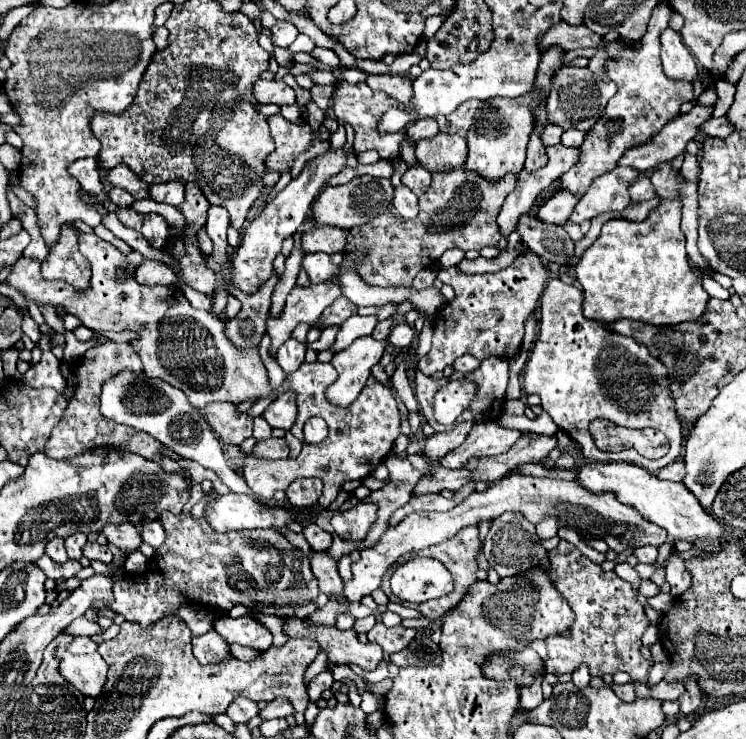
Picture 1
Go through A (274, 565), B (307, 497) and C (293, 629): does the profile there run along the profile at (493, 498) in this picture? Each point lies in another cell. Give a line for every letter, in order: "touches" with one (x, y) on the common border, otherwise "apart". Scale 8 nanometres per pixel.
A: touches (310, 613)
B: apart
C: touches (318, 625)

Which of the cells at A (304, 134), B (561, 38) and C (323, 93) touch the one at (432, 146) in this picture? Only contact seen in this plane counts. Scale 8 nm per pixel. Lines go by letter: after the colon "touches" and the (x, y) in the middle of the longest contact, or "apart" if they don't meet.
A: apart
B: apart
C: apart

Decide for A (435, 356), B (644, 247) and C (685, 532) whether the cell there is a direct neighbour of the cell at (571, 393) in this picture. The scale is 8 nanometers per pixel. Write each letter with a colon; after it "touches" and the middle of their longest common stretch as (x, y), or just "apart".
A: touches (542, 293)
B: touches (588, 317)
C: touches (644, 468)

